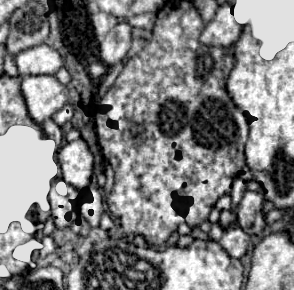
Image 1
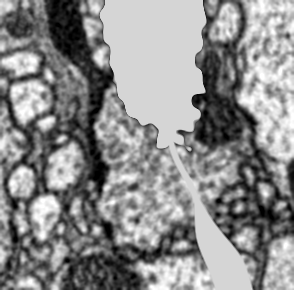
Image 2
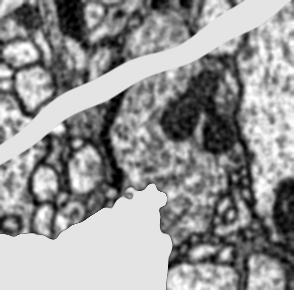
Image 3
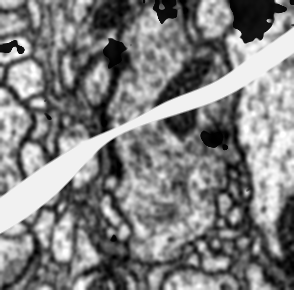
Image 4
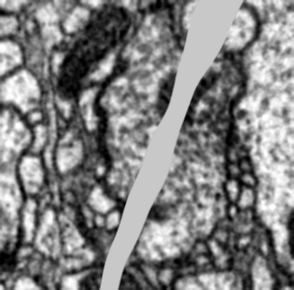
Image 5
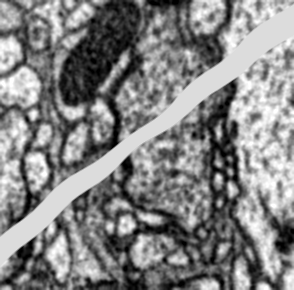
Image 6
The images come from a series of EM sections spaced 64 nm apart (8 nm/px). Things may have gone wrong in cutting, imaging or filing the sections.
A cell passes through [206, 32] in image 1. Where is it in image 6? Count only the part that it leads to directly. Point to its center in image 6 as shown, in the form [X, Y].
[208, 10]

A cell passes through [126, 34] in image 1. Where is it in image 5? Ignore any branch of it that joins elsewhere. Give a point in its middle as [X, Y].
[91, 116]

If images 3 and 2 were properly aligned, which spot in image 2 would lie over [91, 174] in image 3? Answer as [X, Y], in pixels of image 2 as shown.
[72, 167]

